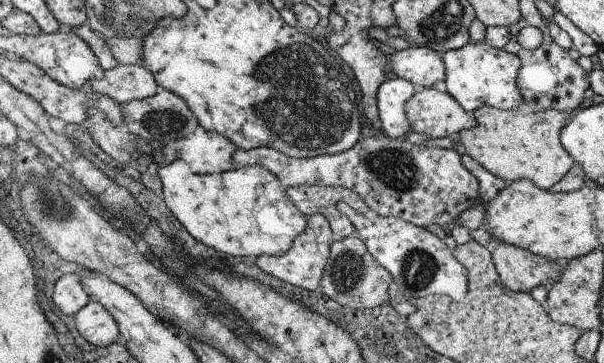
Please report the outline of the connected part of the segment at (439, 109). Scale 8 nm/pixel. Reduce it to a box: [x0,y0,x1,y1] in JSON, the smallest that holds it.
[406,87,477,138]

